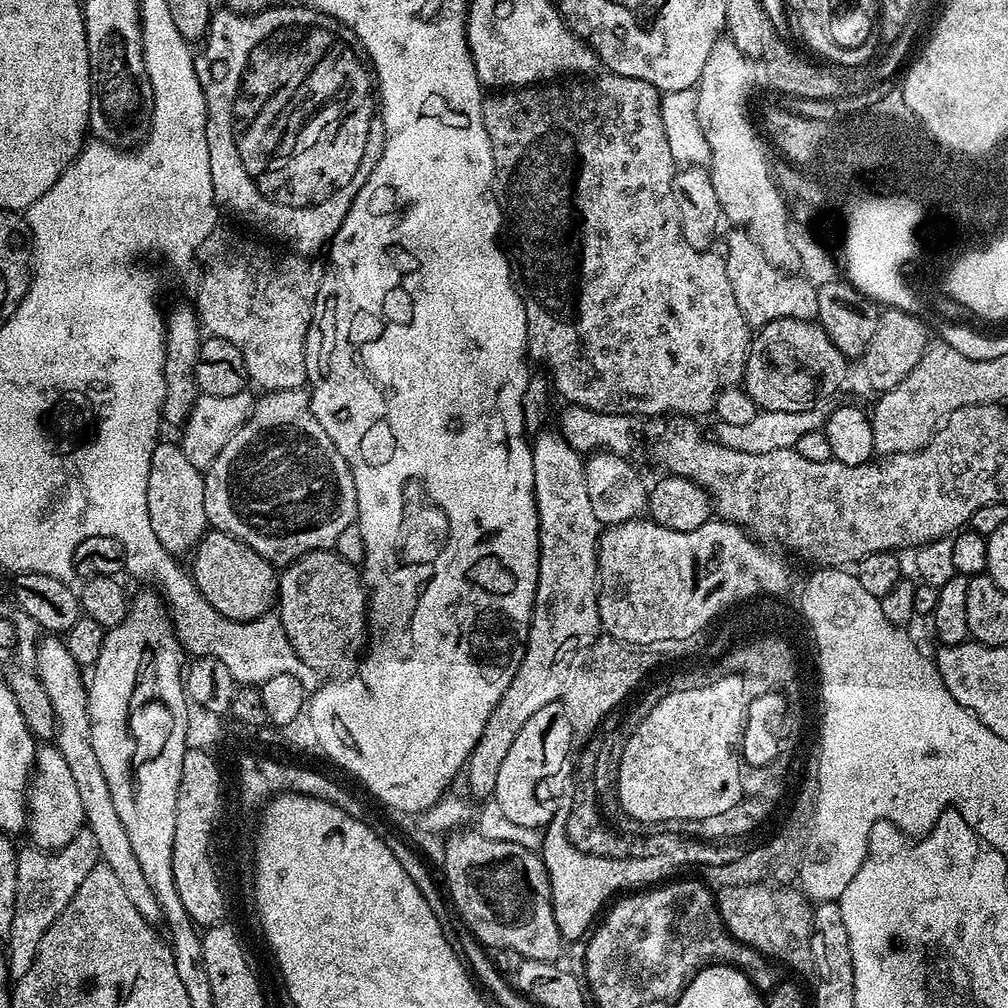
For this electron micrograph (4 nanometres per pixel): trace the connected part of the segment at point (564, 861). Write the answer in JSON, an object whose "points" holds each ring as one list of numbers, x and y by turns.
{"points":[[564,804,553,809,552,818,541,839,540,853,550,878,554,922,558,922,558,930,564,941,572,942,580,939,583,941,589,935,590,929,613,897,636,888,632,883,636,876,632,876,632,868,624,868,624,864,612,864,614,858,586,854,572,845,564,828,567,813,568,807]]}

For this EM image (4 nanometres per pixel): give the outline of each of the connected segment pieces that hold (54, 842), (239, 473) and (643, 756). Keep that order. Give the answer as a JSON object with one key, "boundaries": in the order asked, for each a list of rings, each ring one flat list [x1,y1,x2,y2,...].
{"boundaries":[[[54,746,37,747,36,763,28,786,28,821,27,835,32,835,31,843,43,848,45,852,57,852,85,827,82,798,78,794,78,785,66,766,66,758]],[[304,388,265,391,238,430,218,450,218,458,204,472,206,518,215,531,225,532,250,546,273,566,287,566,307,552,335,549,338,534,356,523,356,487,350,466,312,409,312,397]],[[726,678,709,679,709,684,697,683,692,689,666,694,642,718,638,730,622,750,616,797,630,818,647,824,664,826,670,816,713,815,735,799,738,790,736,759,741,755,742,726,748,722,748,700,739,682]]]}

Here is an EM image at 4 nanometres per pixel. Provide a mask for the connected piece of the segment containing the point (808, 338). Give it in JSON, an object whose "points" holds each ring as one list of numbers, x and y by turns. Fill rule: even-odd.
{"points":[[782,318,765,324,751,337,742,388,757,409,806,410,817,407,820,396,832,396,843,386,848,364,819,322]]}

